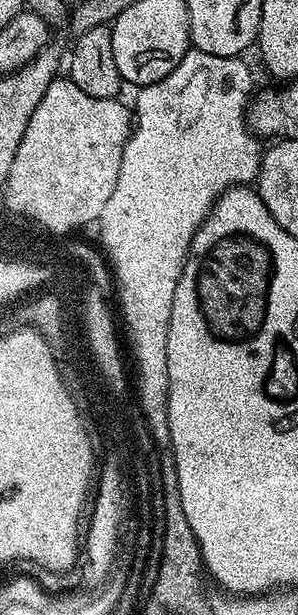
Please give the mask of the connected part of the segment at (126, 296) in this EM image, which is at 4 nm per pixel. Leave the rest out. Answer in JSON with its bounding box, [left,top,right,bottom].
[99,48,263,448]

